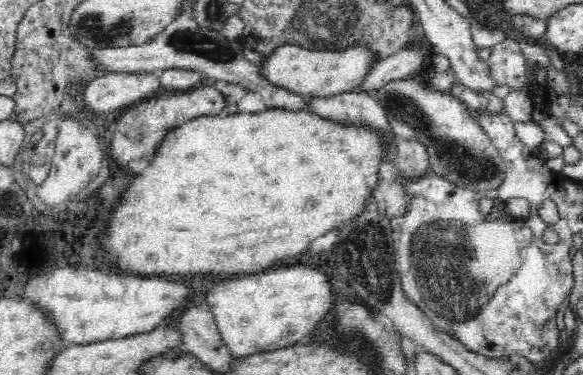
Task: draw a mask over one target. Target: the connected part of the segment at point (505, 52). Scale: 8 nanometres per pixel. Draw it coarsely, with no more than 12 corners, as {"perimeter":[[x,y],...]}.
{"perimeter":[[519,42],[492,47],[488,63],[498,84],[523,84],[525,61]]}

